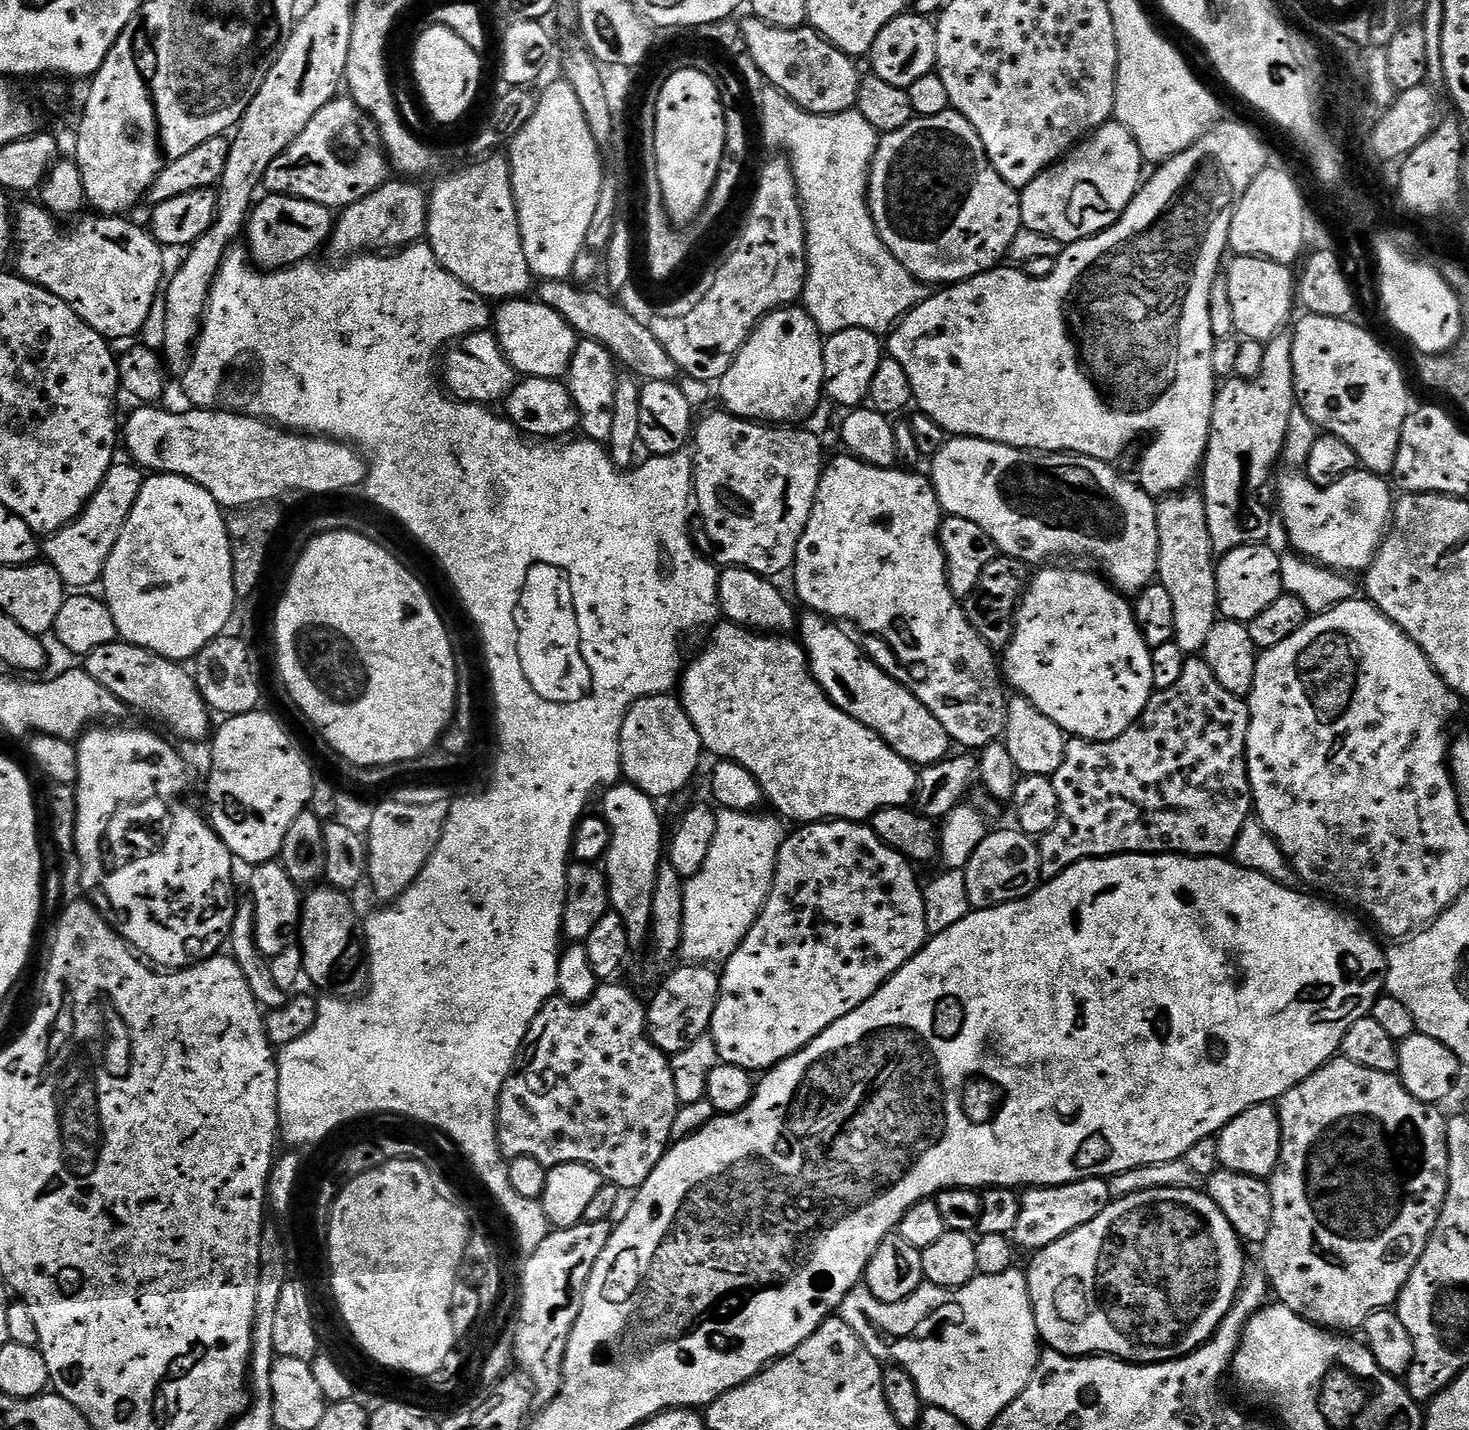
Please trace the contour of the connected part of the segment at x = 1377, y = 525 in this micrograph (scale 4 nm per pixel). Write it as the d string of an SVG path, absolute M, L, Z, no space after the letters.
M1357 470L1334 482L1334 486L1319 488L1299 471L1285 473L1276 488L1276 496L1280 499L1279 519L1280 516L1284 519L1288 540L1293 544L1289 545L1299 555L1338 572L1360 574L1367 570L1392 519L1394 495L1389 481L1375 472Z

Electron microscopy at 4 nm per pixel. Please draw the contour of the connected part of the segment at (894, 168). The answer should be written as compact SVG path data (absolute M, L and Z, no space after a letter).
M955 110L930 117L916 116L910 122L906 122L906 126L902 126L902 130L886 132L879 137L876 153L868 171L868 209L872 215L874 226L882 238L882 242L890 250L890 254L894 258L898 258L898 262L902 262L902 266L906 266L906 270L910 270L914 279L919 280L925 286L961 284L964 280L969 280L997 267L1003 261L1000 259L1009 255L1014 238L1022 227L1020 223L1020 192L1007 184L998 174L998 170L994 170L994 166L982 146L982 138L978 138L978 130L974 130L974 126L970 126L968 119Z

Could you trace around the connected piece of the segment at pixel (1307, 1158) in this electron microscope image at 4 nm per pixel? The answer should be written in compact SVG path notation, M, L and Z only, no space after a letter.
M1343 1058L1326 1061L1321 1068L1314 1070L1314 1074L1298 1082L1298 1086L1280 1097L1278 1111L1282 1126L1282 1150L1280 1164L1270 1177L1274 1214L1270 1222L1270 1234L1266 1234L1266 1242L1259 1249L1260 1260L1264 1263L1262 1275L1275 1299L1294 1310L1294 1314L1306 1322L1329 1330L1363 1329L1370 1314L1391 1309L1395 1305L1402 1286L1406 1286L1406 1278L1410 1278L1418 1258L1422 1258L1428 1239L1440 1220L1440 1211L1448 1193L1448 1126L1445 1113L1440 1113L1439 1107L1418 1102L1418 1098L1404 1089L1399 1075L1382 1074L1382 1070L1366 1070L1366 1066L1358 1066Z

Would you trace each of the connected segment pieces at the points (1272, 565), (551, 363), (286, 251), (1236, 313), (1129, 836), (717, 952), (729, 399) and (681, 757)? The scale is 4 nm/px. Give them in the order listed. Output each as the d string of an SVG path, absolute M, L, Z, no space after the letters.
M1271 543L1251 544L1250 546L1238 546L1238 550L1230 550L1219 557L1216 566L1216 585L1218 586L1218 606L1220 616L1226 620L1236 620L1239 624L1247 624L1248 621L1258 618L1266 606L1274 603L1274 598L1285 595L1282 586L1282 566L1280 565L1281 553L1271 548Z
M536 298L506 300L497 308L500 309L496 312L496 320L494 316L496 341L521 377L537 376L551 380L567 377L578 333L557 312Z
M268 194L265 200L257 199L254 207L249 211L246 221L246 251L255 265L264 270L275 270L287 268L300 261L315 257L320 247L325 247L326 241L334 227L333 213L326 206L322 206L313 200L303 200L301 196L282 196L279 194Z
M1236 256L1227 261L1226 272L1227 268L1226 279L1233 329L1244 340L1261 342L1266 342L1274 338L1274 334L1285 331L1287 324L1284 323L1293 319L1292 304L1294 308L1298 300L1298 284L1294 279L1293 269L1287 264L1264 260L1261 256Z
M1189 658L1186 666L1182 666L1182 675L1178 682L1170 686L1170 690L1153 691L1144 707L1144 713L1118 738L1113 740L1082 740L1072 738L1067 741L1062 766L1050 778L1054 790L1058 790L1060 817L1058 822L1046 835L1039 837L1040 845L1040 878L1041 881L1058 878L1070 866L1083 860L1095 860L1097 856L1123 856L1130 852L1145 854L1175 854L1178 856L1218 856L1227 857L1236 844L1242 826L1253 815L1252 787L1248 781L1248 755L1246 754L1246 738L1250 726L1250 710L1247 699L1230 694L1218 678L1214 678L1214 670L1202 658Z
M720 810L716 813L716 829L714 830L714 842L710 842L710 854L706 854L706 862L702 862L702 870L698 870L698 874L687 877L684 886L684 917L682 918L682 938L680 939L679 955L685 961L694 964L708 964L709 962L723 962L734 954L734 950L738 950L740 943L746 938L746 934L754 926L754 922L760 916L760 911L764 908L764 904L768 901L768 895L772 889L772 883L776 877L776 859L778 858L778 850L780 845L784 843L786 835L785 829L780 829L781 821L775 815L772 816L756 816L755 811L751 812L730 812Z
M800 306L769 312L740 347L730 370L726 370L726 374L718 382L718 388L720 400L724 403L721 405L733 416L740 416L743 420L771 422L776 426L804 422L824 396L824 340L820 328Z
M675 695L647 696L634 701L628 707L626 718L620 727L620 767L622 776L629 784L642 790L653 800L663 801L663 796L672 796L680 792L692 780L692 775L700 768L700 752L702 745L698 730L694 730L694 722L686 714L683 704Z

